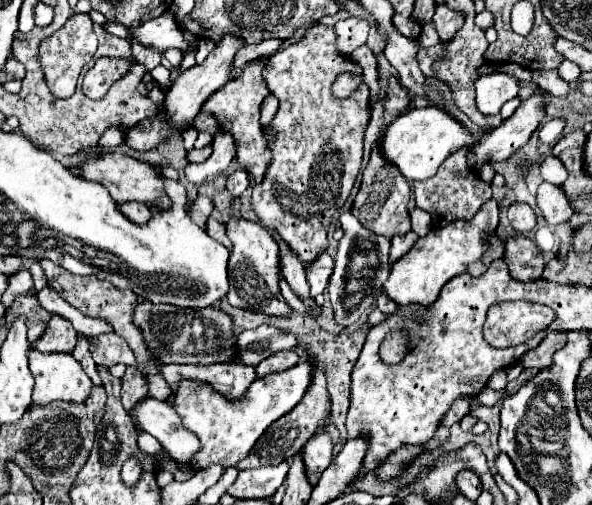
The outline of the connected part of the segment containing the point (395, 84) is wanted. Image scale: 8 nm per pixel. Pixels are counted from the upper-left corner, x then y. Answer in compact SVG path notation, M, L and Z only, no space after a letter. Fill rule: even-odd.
M390 78L388 96L386 96L386 100L384 100L384 108L386 108L384 118L386 118L386 124L382 126L382 130L384 130L388 124L392 124L400 114L404 114L404 110L408 110L410 100L412 100L412 96L406 92L406 88L400 86L398 78Z

